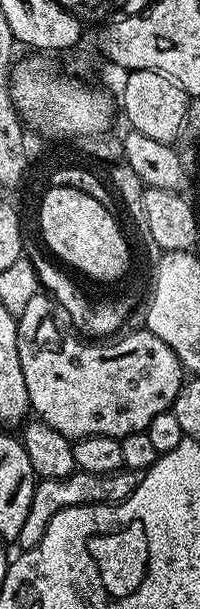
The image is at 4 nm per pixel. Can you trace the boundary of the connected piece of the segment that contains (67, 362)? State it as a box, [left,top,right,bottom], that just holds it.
[16,290,184,442]

